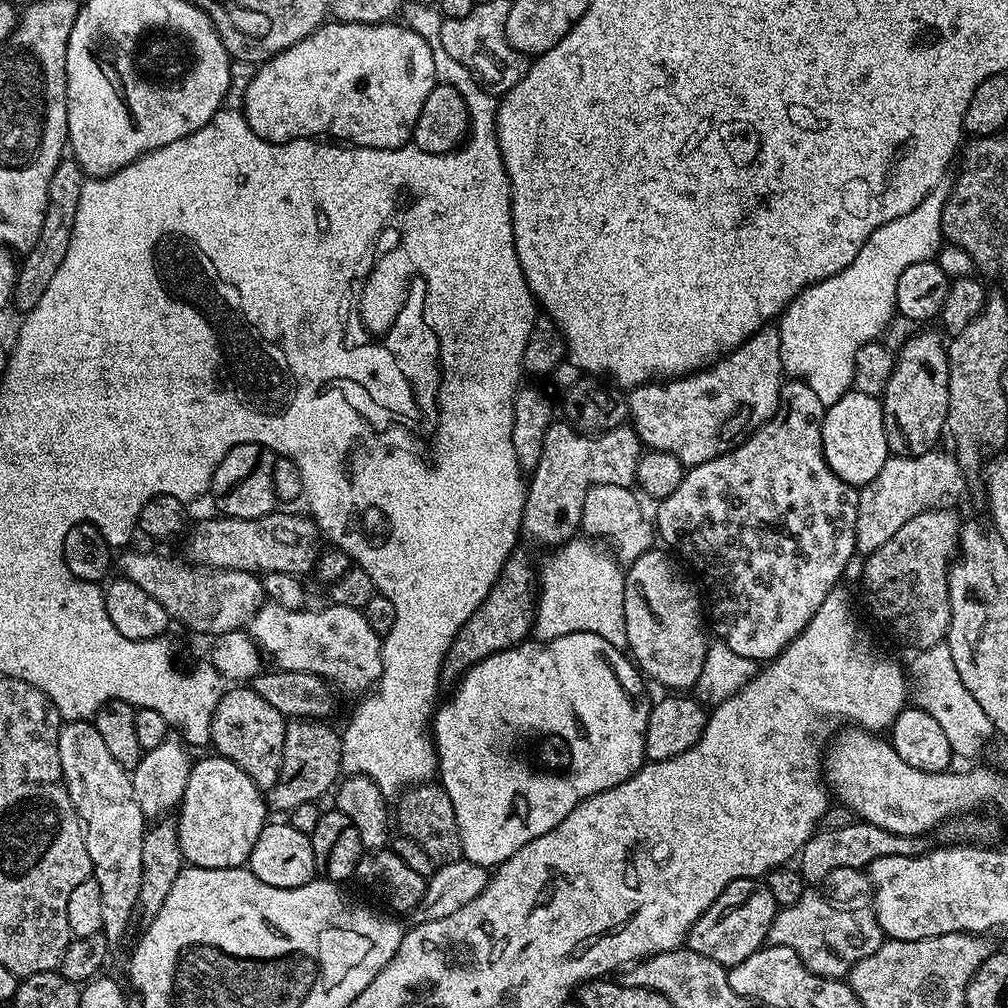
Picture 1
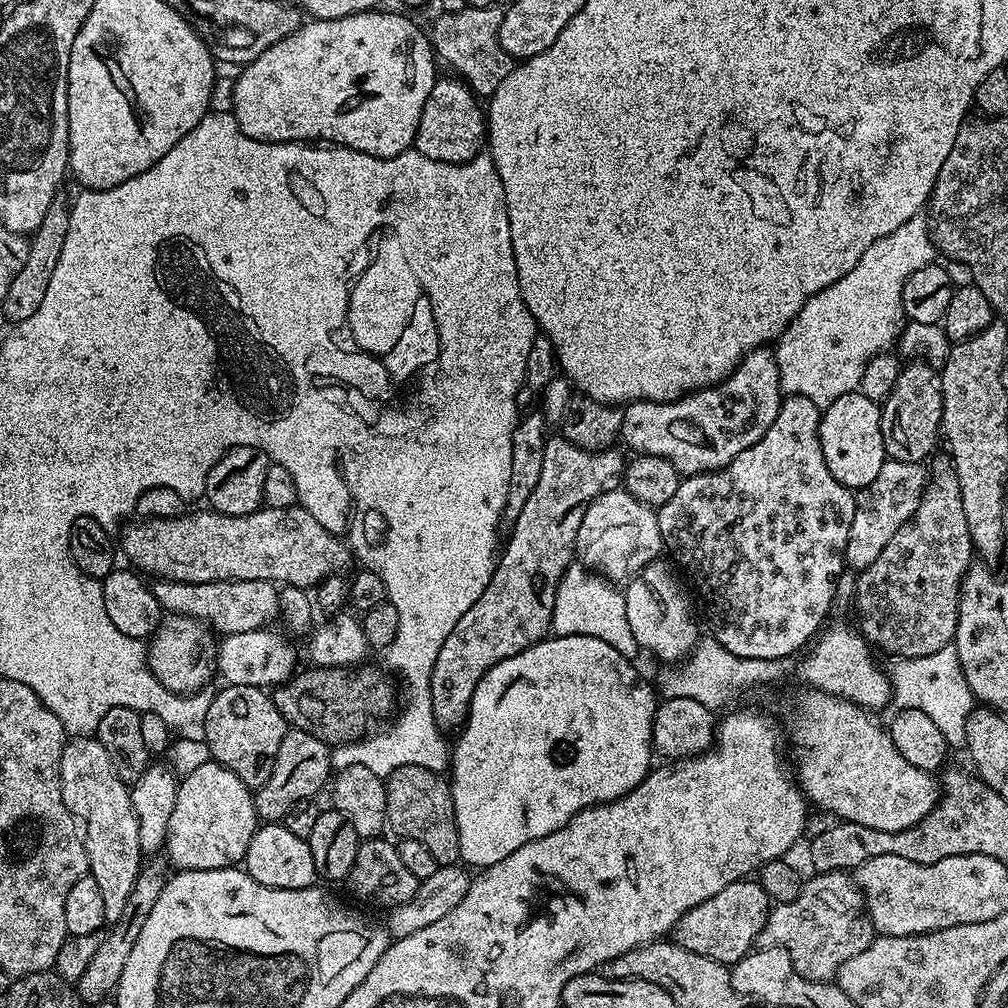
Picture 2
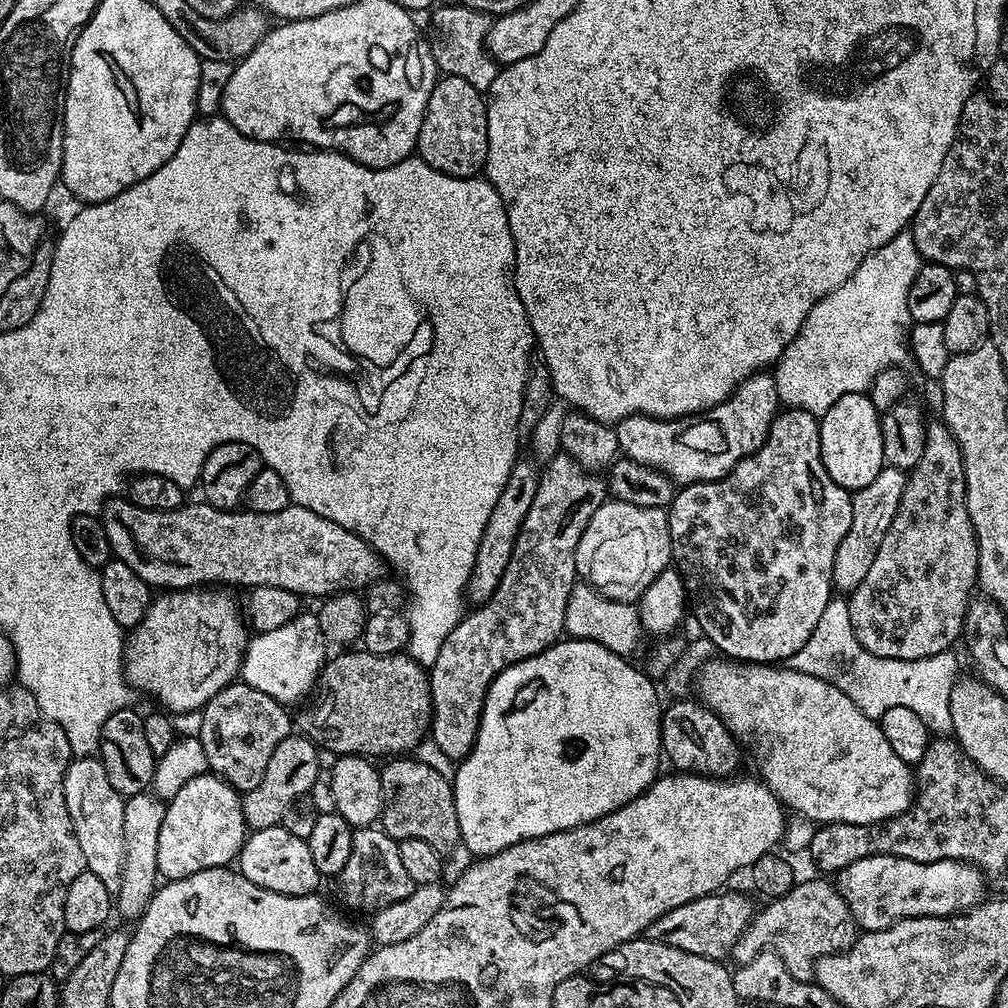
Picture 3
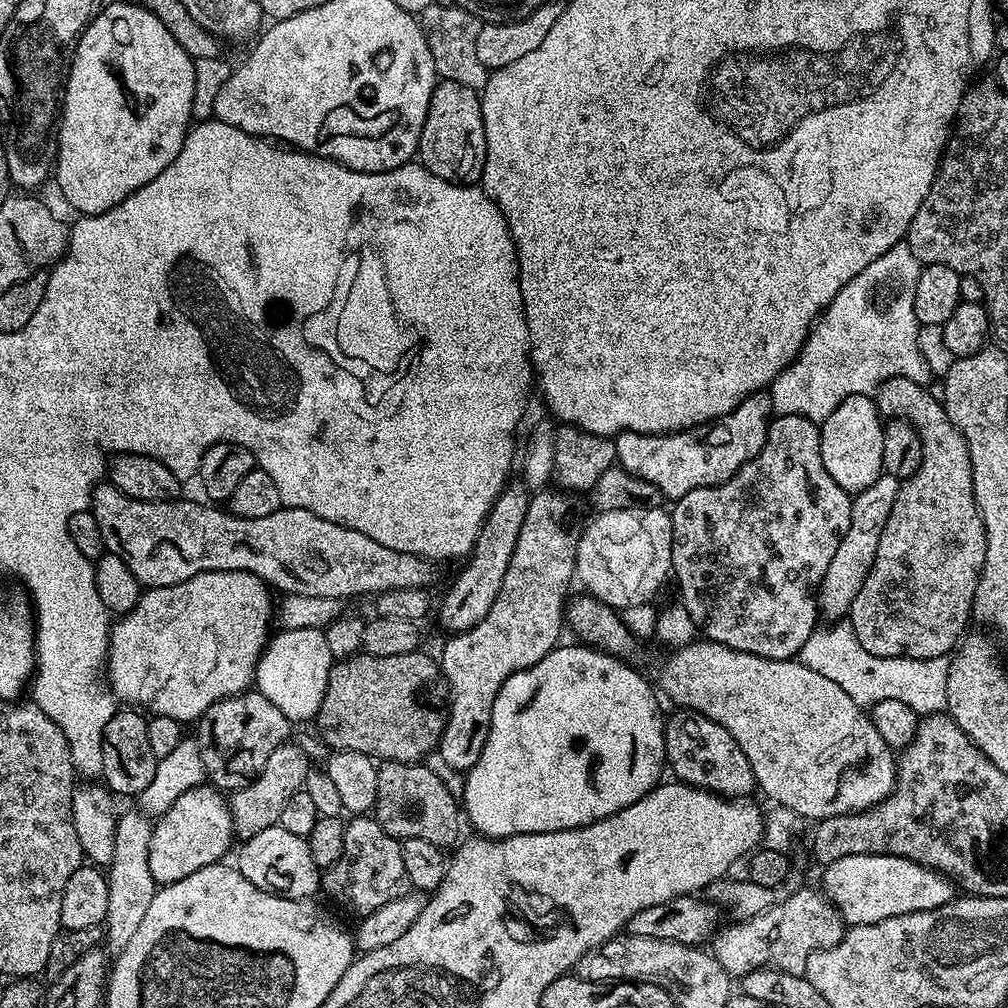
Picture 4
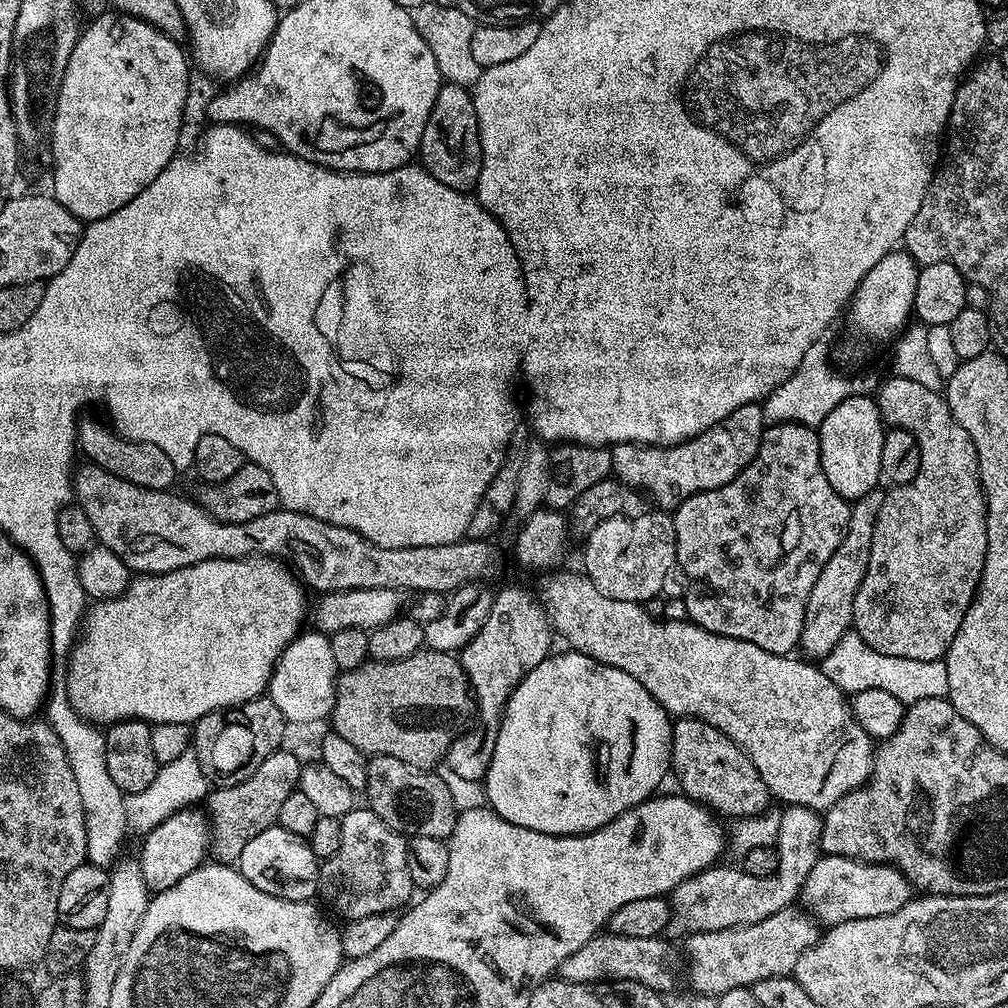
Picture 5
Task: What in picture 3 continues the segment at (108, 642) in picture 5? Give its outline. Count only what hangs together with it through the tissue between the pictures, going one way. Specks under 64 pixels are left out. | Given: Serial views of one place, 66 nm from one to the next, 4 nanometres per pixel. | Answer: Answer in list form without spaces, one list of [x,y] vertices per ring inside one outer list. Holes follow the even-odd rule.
[[[200,588],[168,590],[153,599],[152,605],[146,610],[146,614],[142,618],[140,625],[127,633],[124,646],[124,676],[128,679],[129,685],[131,685],[135,691],[137,688],[138,691],[145,692],[148,696],[153,696],[153,698],[161,704],[157,705],[159,705],[161,709],[167,710],[169,713],[179,714],[182,712],[194,712],[203,709],[204,704],[210,702],[210,698],[214,698],[214,694],[218,694],[218,690],[222,690],[239,677],[240,663],[244,661],[244,650],[248,646],[250,632],[246,627],[246,620],[242,615],[241,609],[239,612],[239,610],[236,609],[235,602],[224,592],[227,591],[201,590]]]

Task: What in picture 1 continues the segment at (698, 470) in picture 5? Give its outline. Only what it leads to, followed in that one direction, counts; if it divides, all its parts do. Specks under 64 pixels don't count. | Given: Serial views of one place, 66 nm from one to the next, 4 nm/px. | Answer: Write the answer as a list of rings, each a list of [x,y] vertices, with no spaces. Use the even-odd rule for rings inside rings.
[[[765,326],[733,350],[720,357],[715,364],[699,372],[679,378],[661,378],[639,384],[627,393],[628,420],[635,429],[641,445],[653,452],[674,454],[686,466],[710,462],[736,447],[769,420],[780,405],[780,390],[786,383],[786,373],[780,353],[780,329]]]

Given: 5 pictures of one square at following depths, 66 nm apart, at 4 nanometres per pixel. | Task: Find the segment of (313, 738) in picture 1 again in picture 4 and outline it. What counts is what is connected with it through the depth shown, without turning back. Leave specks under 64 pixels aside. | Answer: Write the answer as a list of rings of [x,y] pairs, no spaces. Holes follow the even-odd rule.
[[[285,742],[266,758],[266,766],[262,766],[262,774],[256,780],[251,780],[246,786],[235,789],[227,797],[228,808],[232,811],[234,832],[241,841],[254,838],[254,834],[262,834],[262,830],[279,825],[282,810],[286,802],[305,787],[310,771],[308,756],[293,742]]]

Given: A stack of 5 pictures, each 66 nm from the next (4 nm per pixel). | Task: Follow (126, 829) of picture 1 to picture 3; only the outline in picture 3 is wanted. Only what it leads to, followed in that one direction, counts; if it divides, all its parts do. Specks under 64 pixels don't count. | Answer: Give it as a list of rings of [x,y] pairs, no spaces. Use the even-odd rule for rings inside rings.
[[[95,755],[81,756],[69,763],[64,775],[64,797],[78,846],[82,846],[85,869],[98,874],[98,878],[102,878],[106,884],[106,890],[115,894],[120,885],[126,854],[126,842],[122,834],[125,797],[120,796],[114,786],[110,786],[106,766]]]

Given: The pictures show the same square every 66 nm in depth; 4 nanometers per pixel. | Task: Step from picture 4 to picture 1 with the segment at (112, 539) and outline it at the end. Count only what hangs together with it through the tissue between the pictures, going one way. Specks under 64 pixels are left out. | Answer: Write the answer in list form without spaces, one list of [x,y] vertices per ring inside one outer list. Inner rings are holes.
[[[273,510],[268,516],[253,520],[238,518],[215,518],[200,524],[192,536],[191,559],[205,568],[229,568],[243,572],[281,572],[287,576],[303,577],[303,572],[311,573],[316,566],[317,557],[322,551],[322,536],[315,523],[307,515],[291,516],[288,512]]]

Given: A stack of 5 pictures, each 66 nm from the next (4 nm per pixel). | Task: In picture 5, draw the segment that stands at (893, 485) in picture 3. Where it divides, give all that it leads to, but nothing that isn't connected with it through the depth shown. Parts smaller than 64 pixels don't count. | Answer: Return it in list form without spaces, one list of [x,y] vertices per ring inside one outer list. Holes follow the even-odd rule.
[[[873,490],[865,496],[859,496],[851,505],[848,533],[842,538],[838,550],[830,554],[830,562],[822,566],[822,574],[818,574],[818,582],[814,582],[814,590],[810,590],[810,598],[806,602],[806,618],[798,645],[805,657],[823,658],[830,654],[839,639],[852,628],[854,598],[862,578],[866,578],[870,546],[874,542],[874,526],[878,522],[878,512],[882,510],[884,498],[883,491]]]

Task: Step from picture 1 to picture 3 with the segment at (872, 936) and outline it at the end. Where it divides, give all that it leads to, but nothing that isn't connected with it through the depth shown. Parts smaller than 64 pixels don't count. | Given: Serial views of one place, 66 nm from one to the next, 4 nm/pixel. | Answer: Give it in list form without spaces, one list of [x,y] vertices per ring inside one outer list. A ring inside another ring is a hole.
[[[820,878],[824,880],[804,880],[796,882],[790,891],[782,897],[773,899],[771,902],[765,903],[765,908],[755,913],[752,921],[749,922],[748,928],[738,938],[738,942],[732,948],[730,953],[731,959],[736,959],[737,965],[750,962],[750,958],[754,958],[763,952],[773,952],[778,954],[778,958],[782,958],[782,962],[786,966],[786,970],[790,970],[790,974],[794,974],[794,978],[798,978],[798,982],[806,982],[812,980],[816,975],[816,964],[822,958],[834,955],[835,952],[843,952],[855,942],[858,935],[858,925],[852,916],[852,911],[847,902],[844,901],[839,887],[835,883],[832,884],[831,879]]]

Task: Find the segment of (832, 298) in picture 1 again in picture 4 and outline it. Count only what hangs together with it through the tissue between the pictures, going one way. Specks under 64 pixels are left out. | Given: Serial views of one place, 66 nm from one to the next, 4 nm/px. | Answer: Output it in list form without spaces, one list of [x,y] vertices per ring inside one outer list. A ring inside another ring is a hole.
[[[901,242],[874,258],[866,270],[838,290],[827,308],[817,316],[800,353],[771,382],[772,410],[776,416],[801,416],[819,426],[846,398],[872,396],[882,382],[895,376],[931,385],[934,375],[919,349],[921,324],[912,305],[921,267],[908,243]],[[888,283],[892,283],[896,293],[889,304],[879,308],[872,292]]]

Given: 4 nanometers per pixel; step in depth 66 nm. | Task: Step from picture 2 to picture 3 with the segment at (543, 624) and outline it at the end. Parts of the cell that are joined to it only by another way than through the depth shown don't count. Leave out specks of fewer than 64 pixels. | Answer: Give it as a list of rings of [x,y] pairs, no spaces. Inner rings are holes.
[[[562,450],[543,465],[538,494],[534,494],[526,522],[522,522],[522,530],[514,542],[510,566],[506,566],[488,601],[461,616],[454,630],[446,634],[438,658],[430,665],[430,737],[437,750],[453,762],[463,760],[474,746],[484,699],[494,678],[502,674],[502,670],[534,654],[542,654],[561,639],[568,599],[578,583],[575,551],[579,539],[591,515],[609,496],[610,489],[603,475],[578,466],[578,462]]]

